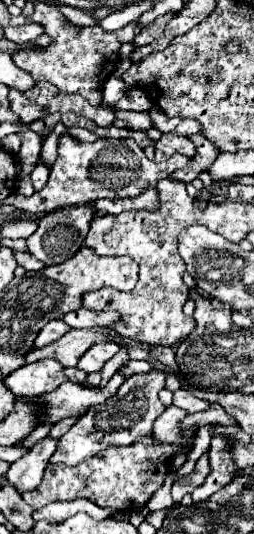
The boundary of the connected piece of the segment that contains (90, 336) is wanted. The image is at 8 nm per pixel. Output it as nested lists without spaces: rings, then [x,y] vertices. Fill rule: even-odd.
[[[95,327],[95,329],[71,329],[67,335],[63,335],[61,339],[45,345],[43,349],[29,349],[25,353],[25,363],[31,363],[31,361],[39,361],[39,359],[55,359],[59,361],[61,365],[65,367],[75,367],[79,357],[97,341],[107,341],[107,335],[103,333],[101,327]]]

